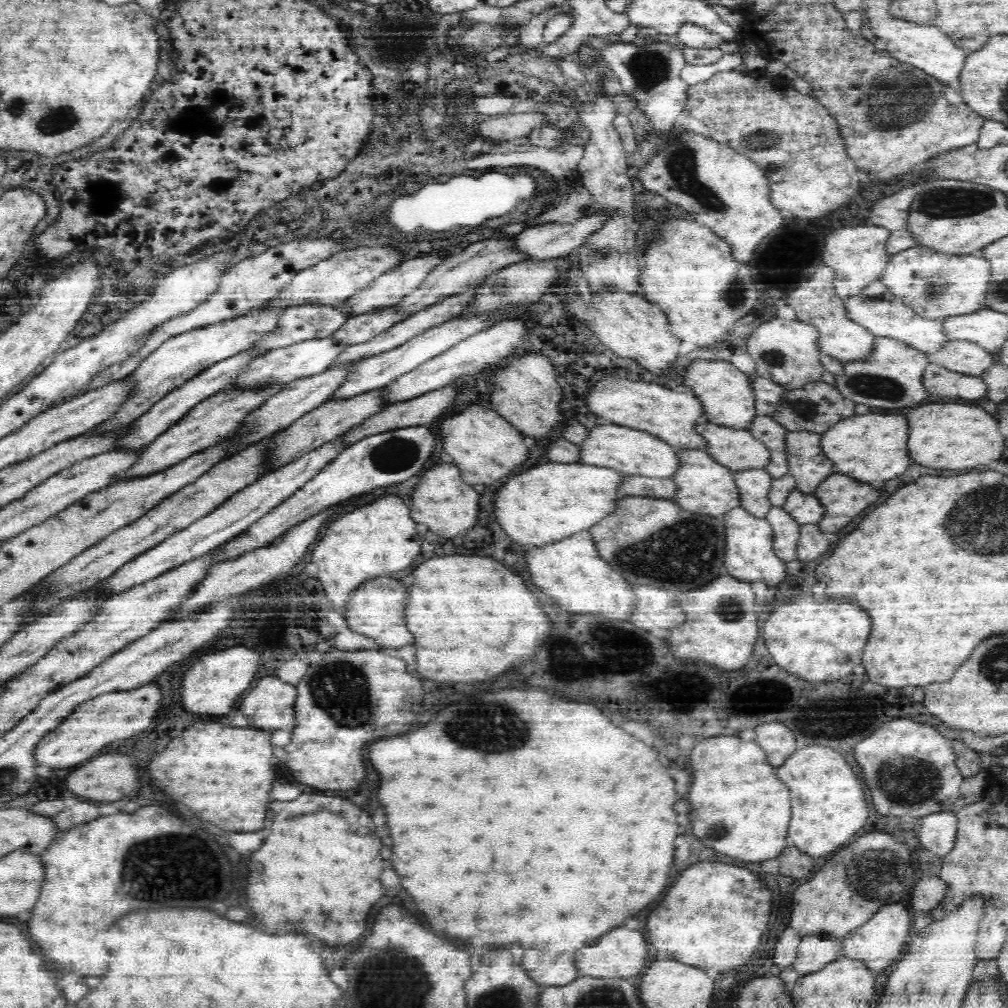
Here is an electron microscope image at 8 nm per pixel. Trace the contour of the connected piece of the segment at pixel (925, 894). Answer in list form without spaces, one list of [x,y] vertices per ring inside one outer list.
[[[924,874],[913,885],[910,892],[912,908],[918,910],[918,914],[924,914],[932,908],[938,908],[944,900],[947,884],[938,876]]]

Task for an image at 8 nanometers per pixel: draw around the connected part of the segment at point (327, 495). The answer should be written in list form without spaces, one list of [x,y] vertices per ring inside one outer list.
[[[420,425],[375,434],[344,448],[344,452],[338,453],[332,462],[322,467],[300,487],[300,490],[296,490],[294,494],[284,499],[284,502],[274,506],[268,514],[262,515],[240,534],[230,538],[229,542],[218,547],[209,560],[213,564],[222,564],[224,561],[238,558],[253,548],[272,542],[296,524],[304,522],[328,507],[348,501],[362,493],[378,488],[391,488],[397,483],[403,483],[408,478],[416,476],[428,464],[436,440],[438,440],[436,434],[427,425]]]

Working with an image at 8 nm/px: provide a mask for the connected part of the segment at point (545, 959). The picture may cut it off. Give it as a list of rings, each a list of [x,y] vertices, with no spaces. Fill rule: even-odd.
[[[534,948],[526,950],[522,966],[526,968],[528,977],[543,987],[566,986],[579,977],[579,972],[570,956],[560,954],[560,958],[556,958]]]

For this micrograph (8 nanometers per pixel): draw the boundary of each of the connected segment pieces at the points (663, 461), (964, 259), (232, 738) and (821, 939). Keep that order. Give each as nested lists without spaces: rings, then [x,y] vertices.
[[[612,422],[602,423],[598,428],[590,430],[590,438],[582,444],[582,463],[611,468],[623,475],[650,478],[671,478],[679,465],[675,448],[666,441]]]
[[[917,244],[891,255],[885,263],[881,280],[890,293],[916,315],[944,322],[948,316],[973,314],[987,309],[985,291],[988,290],[990,277],[988,261],[980,253],[937,253]]]
[[[210,726],[206,730],[188,728],[182,738],[172,740],[162,754],[150,760],[148,770],[160,790],[184,802],[196,816],[232,832],[254,832],[264,828],[268,794],[276,780],[270,740],[270,732],[250,727],[222,726],[218,734]]]
[[[812,934],[812,936],[804,936],[801,938],[798,946],[798,954],[796,960],[794,960],[794,970],[804,976],[806,974],[812,974],[813,971],[818,971],[825,966],[826,963],[830,963],[839,957],[836,955],[838,952],[838,941],[833,940],[831,936],[827,934]]]

